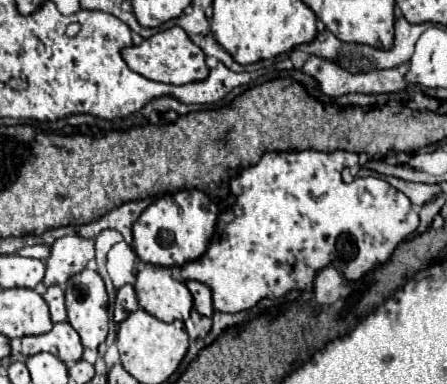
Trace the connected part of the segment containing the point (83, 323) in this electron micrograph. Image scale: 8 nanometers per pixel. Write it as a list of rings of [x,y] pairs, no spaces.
[[[83,269],[67,281],[67,287],[65,287],[67,323],[79,333],[83,347],[89,347],[89,349],[95,351],[105,341],[107,325],[109,325],[107,305],[109,305],[109,301],[107,301],[107,293],[105,293],[105,283],[103,283],[103,279],[99,277],[97,271]]]

